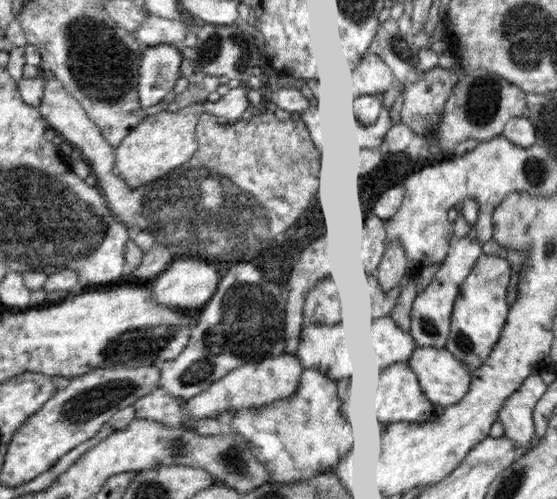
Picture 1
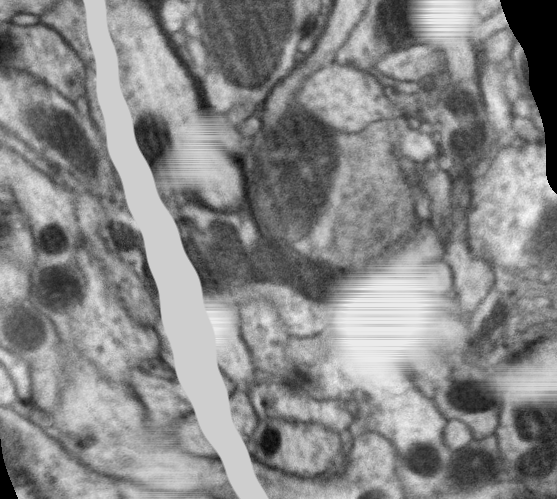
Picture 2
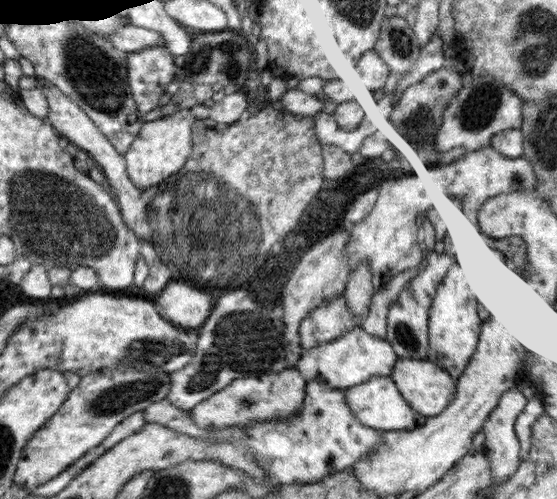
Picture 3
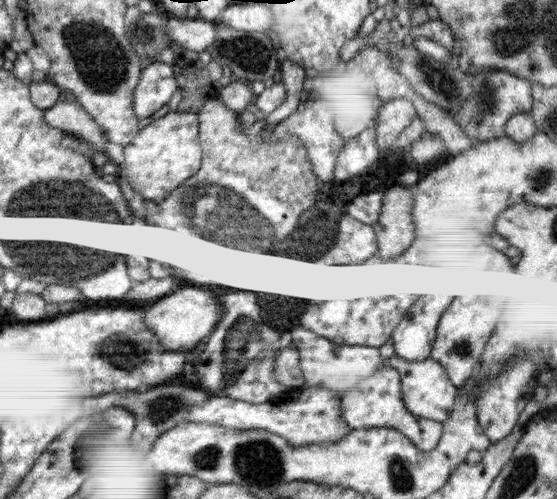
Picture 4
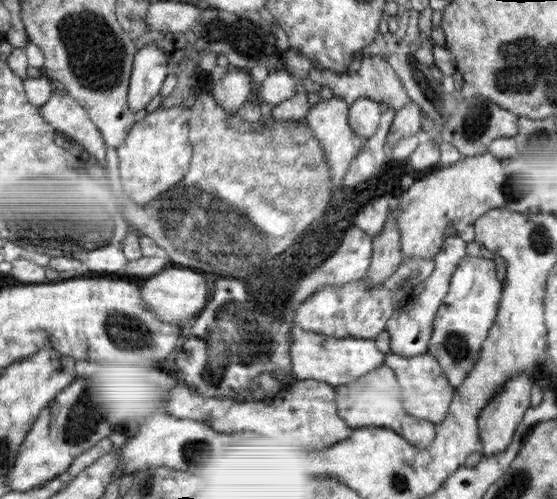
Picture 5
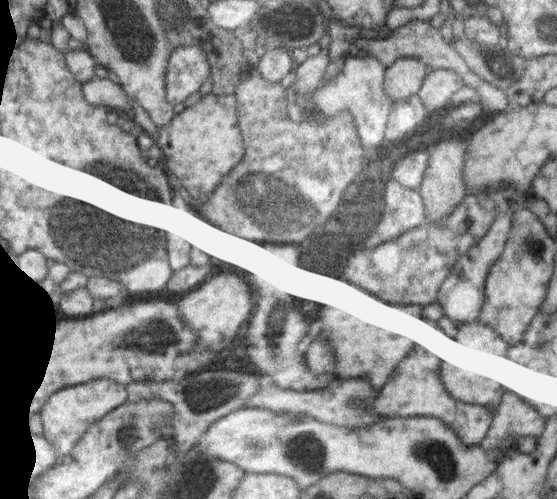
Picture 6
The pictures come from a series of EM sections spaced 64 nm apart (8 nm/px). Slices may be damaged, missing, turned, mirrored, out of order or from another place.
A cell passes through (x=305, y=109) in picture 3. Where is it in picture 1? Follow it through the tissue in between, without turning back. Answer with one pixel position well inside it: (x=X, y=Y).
(x=293, y=101)

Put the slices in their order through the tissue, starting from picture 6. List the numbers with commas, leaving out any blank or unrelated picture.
6, 4, 5, 2, 1, 3

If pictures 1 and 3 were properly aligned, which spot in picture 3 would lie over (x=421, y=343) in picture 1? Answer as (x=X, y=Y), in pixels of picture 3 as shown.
(x=398, y=355)

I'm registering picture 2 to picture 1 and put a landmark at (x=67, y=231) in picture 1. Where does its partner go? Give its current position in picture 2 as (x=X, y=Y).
(x=247, y=50)

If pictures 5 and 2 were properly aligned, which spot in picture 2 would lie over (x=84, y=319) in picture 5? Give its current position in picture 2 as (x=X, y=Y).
(x=144, y=87)

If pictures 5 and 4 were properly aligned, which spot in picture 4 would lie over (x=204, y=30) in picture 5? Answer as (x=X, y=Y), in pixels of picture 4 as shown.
(x=212, y=47)

